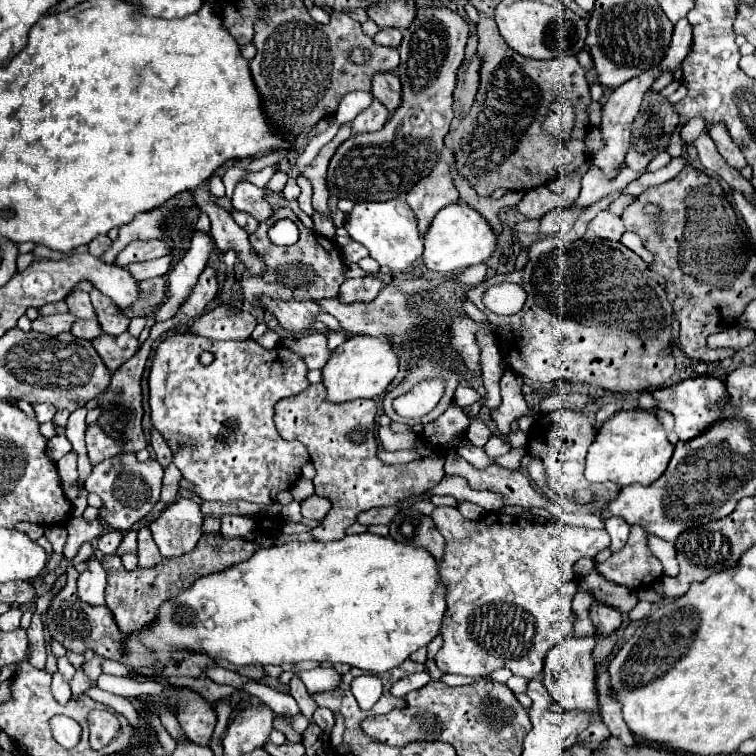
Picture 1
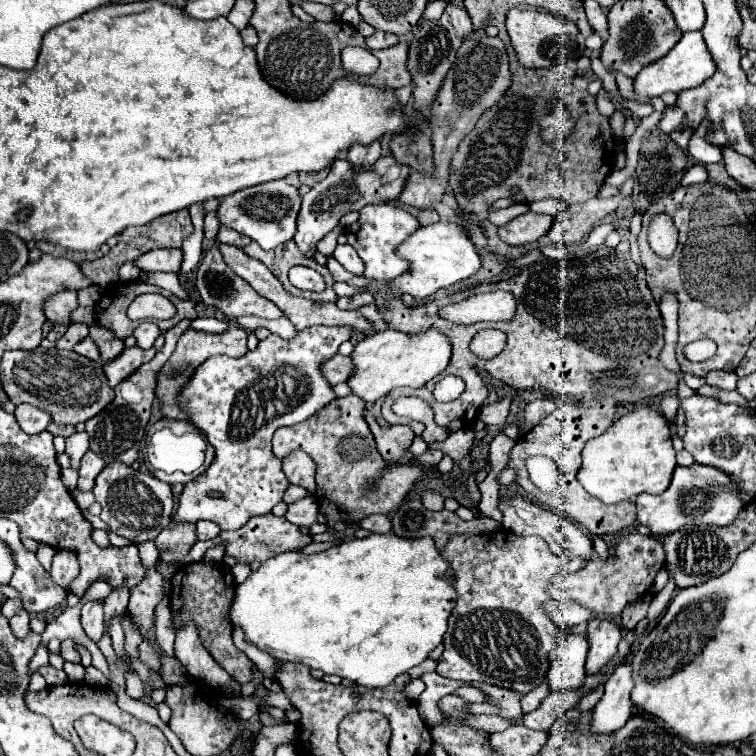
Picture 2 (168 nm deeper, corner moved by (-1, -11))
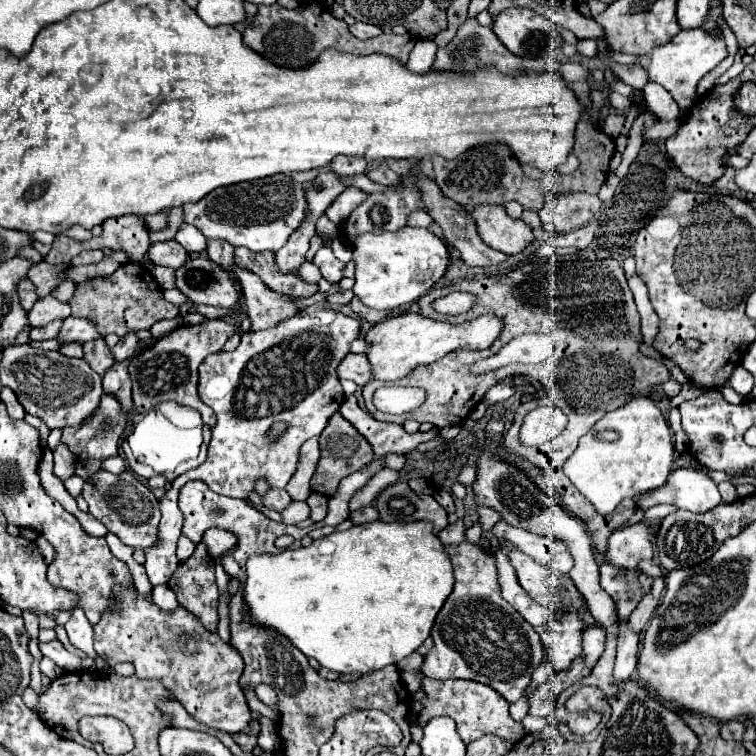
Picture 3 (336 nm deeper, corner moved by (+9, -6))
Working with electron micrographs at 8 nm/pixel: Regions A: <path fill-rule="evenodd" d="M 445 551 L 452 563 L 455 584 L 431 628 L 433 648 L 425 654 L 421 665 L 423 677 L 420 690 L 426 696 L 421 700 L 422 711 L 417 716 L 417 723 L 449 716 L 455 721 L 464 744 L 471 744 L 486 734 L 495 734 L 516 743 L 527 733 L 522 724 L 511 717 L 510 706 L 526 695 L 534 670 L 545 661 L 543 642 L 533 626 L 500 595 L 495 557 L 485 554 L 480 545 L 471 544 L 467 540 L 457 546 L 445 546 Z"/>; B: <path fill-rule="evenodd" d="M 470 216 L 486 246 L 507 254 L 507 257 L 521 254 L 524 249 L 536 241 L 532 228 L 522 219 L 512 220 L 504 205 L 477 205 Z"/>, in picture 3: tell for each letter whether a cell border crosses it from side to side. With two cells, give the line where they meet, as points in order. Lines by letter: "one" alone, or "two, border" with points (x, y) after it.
A: two, border (423, 677), (427, 676), (435, 679), (473, 679), (489, 685), (510, 705)
B: one

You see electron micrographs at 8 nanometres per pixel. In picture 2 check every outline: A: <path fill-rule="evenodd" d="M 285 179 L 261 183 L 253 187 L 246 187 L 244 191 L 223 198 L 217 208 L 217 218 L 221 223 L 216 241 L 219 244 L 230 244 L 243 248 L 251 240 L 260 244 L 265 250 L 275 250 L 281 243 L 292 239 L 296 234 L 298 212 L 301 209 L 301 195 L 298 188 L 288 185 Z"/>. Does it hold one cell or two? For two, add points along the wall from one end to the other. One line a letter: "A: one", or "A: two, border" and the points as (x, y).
A: two, border (221, 224), (223, 223), (245, 234), (250, 240)

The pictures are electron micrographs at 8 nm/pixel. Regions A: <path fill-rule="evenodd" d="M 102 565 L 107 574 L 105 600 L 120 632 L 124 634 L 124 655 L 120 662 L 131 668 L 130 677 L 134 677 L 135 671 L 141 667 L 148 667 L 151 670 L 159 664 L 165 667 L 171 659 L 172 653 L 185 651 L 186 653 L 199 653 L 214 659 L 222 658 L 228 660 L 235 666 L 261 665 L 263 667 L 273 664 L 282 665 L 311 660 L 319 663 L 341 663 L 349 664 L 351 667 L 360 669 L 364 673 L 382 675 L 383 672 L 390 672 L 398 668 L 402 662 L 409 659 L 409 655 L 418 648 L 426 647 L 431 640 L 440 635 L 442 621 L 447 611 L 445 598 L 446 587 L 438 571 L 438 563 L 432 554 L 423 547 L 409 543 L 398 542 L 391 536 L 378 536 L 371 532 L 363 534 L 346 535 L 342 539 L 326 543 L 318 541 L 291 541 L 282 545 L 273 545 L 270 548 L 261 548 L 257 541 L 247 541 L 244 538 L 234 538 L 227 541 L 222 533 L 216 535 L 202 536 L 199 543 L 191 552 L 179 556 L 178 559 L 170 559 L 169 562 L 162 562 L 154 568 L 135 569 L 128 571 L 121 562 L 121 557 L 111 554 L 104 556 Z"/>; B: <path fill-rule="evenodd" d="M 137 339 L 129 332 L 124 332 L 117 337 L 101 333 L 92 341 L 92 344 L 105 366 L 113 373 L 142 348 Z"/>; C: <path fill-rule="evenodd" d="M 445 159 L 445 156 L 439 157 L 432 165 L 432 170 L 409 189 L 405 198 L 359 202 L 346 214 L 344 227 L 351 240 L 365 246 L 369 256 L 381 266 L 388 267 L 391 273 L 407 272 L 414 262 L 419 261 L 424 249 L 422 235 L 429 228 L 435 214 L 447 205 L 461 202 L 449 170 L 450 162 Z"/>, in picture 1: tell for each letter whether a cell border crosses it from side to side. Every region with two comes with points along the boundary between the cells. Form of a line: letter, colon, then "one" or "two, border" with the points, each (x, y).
A: two, border (259, 546), (242, 562), (200, 577), (166, 601), (158, 609), (151, 626), (124, 637)
B: one
C: two, border (405, 198), (406, 203), (415, 215), (417, 229), (421, 235)

